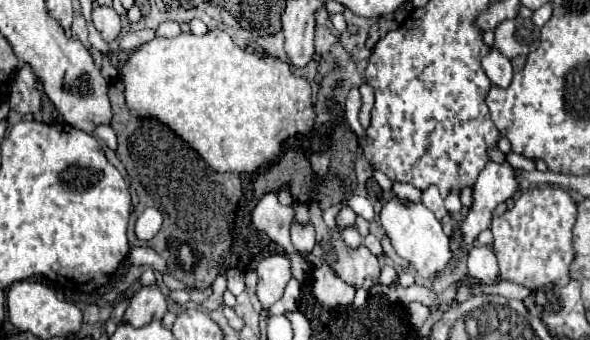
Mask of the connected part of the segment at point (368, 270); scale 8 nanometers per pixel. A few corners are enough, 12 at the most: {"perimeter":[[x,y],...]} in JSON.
{"perimeter":[[311,203],[317,231],[313,253],[343,281],[361,287],[377,277],[377,257],[365,245],[347,247]]}

